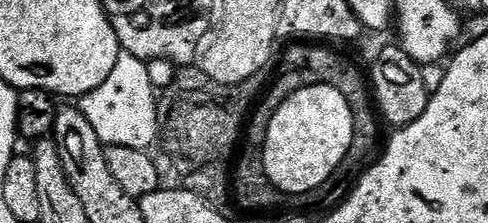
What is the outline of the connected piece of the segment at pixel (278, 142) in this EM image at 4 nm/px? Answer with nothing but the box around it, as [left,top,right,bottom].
[263,81,353,197]

